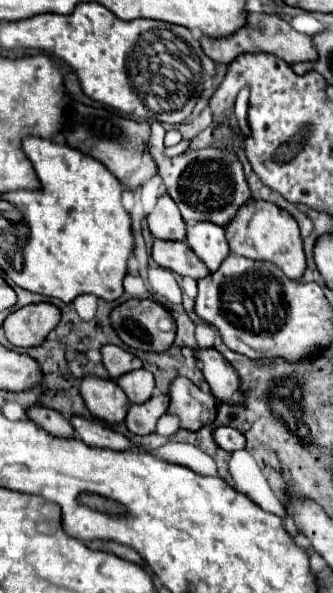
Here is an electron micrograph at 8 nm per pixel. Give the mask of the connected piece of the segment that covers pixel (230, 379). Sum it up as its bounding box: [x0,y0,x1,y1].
[194,348,242,404]

